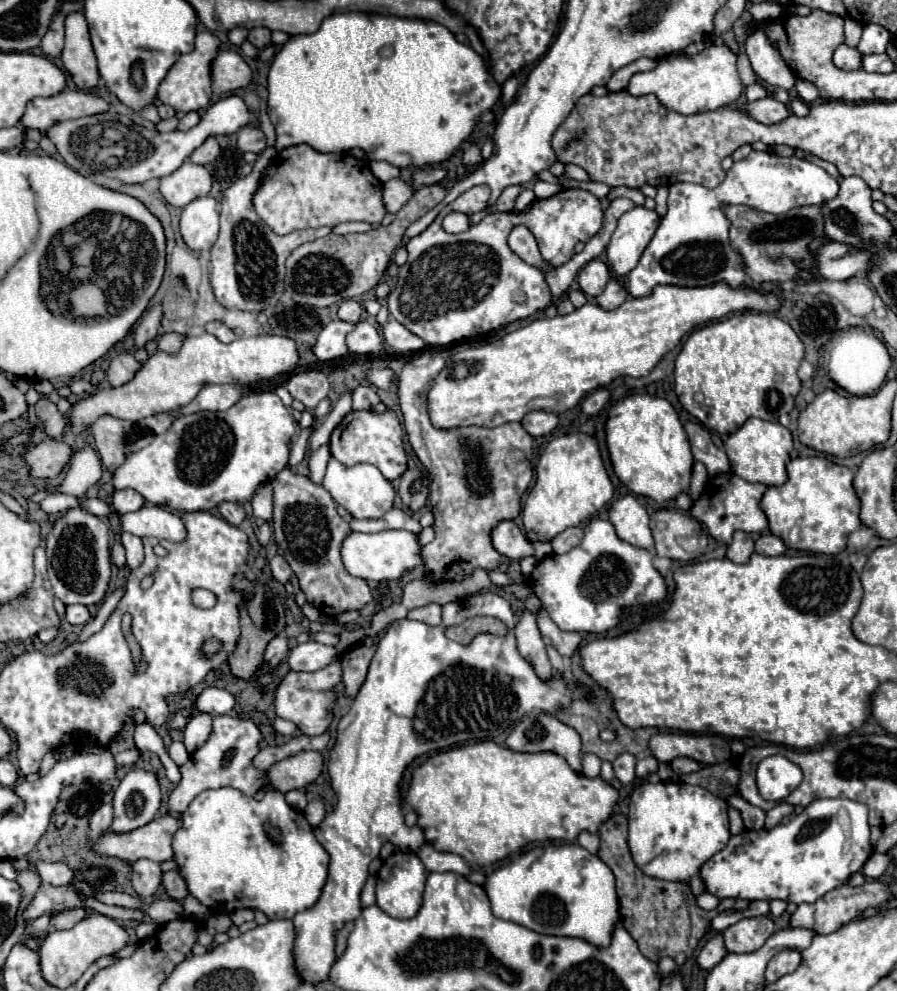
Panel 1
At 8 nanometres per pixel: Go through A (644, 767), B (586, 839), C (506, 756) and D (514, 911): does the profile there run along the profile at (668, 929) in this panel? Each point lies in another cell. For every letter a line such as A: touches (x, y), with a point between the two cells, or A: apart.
A: apart
B: touches (599, 843)
C: touches (605, 821)
D: touches (615, 884)

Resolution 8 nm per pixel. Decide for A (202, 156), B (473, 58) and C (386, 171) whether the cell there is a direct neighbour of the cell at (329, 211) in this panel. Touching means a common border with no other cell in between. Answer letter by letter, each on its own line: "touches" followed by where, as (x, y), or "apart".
A: apart
B: touches (313, 147)
C: touches (373, 173)

